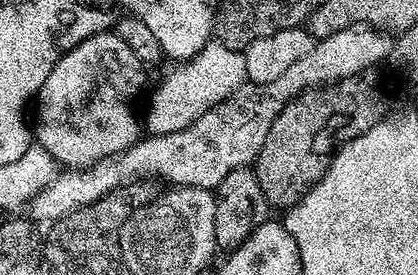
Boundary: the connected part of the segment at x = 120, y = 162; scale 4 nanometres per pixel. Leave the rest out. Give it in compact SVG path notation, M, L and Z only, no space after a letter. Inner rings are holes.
M357 24L347 26L333 34L325 34L313 41L310 52L301 56L292 67L286 68L275 80L265 84L246 81L218 105L206 110L202 116L182 132L166 136L146 136L121 154L104 157L88 167L68 168L51 179L28 203L29 217L44 224L56 221L78 207L89 206L116 187L155 177L170 180L181 186L196 186L214 190L239 167L251 165L260 154L266 135L282 108L301 92L316 86L332 85L352 75L373 69L392 52L393 39L385 31Z

